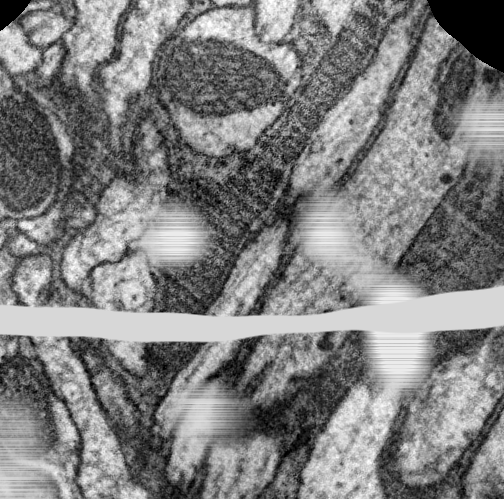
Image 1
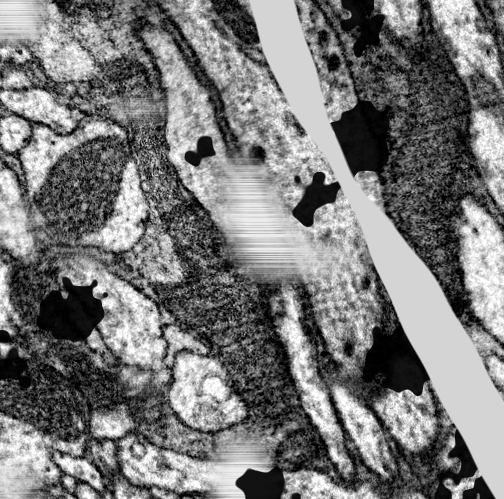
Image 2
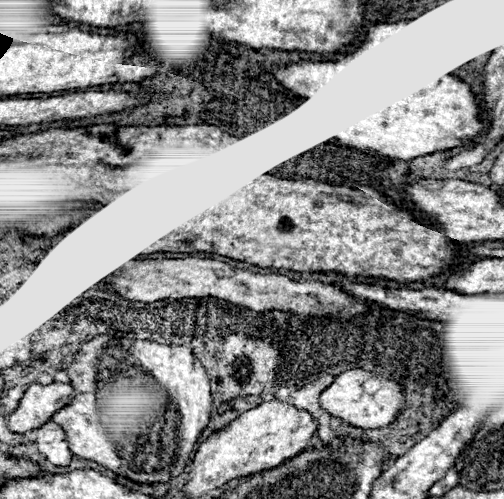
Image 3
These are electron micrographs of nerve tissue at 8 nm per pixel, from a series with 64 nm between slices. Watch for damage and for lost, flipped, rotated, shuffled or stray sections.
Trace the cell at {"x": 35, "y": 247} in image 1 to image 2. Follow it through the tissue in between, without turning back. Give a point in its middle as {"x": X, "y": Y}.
{"x": 103, "y": 452}

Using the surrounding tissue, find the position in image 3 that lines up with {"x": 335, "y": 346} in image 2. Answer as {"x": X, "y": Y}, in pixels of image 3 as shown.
{"x": 388, "y": 264}

